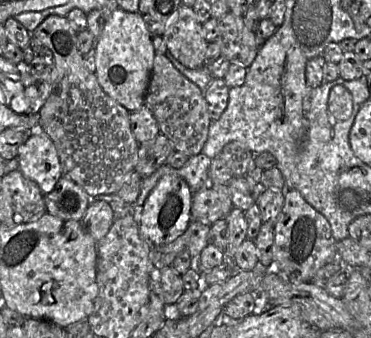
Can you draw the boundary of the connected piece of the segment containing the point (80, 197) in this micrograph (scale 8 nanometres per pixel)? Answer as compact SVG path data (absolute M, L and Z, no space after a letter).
M61 176L51 192L44 195L47 213L80 222L92 200L82 187L64 176Z

